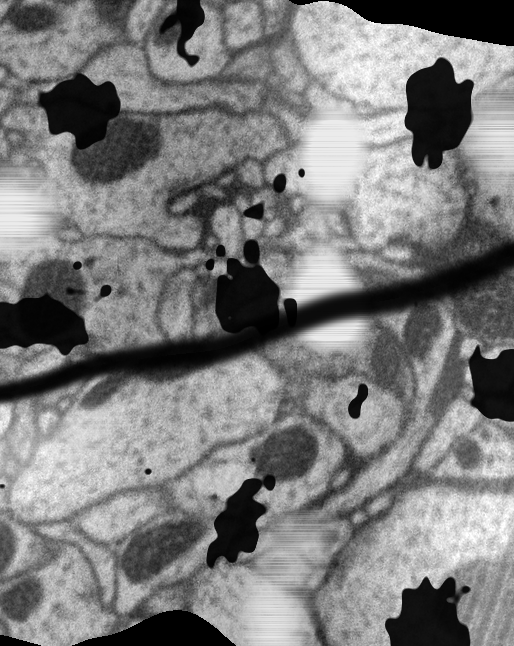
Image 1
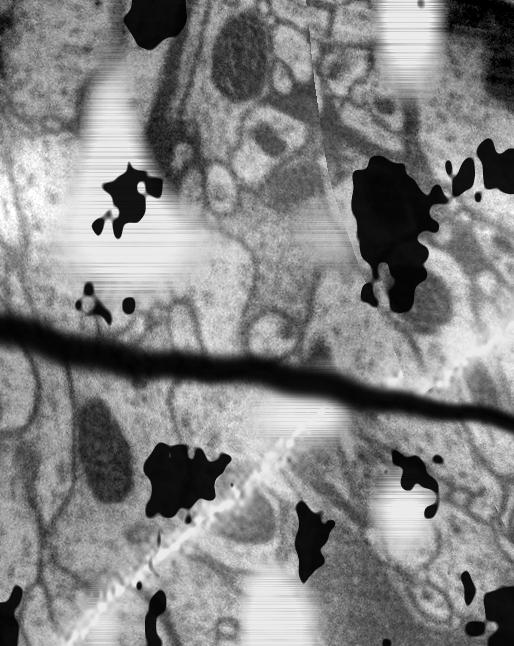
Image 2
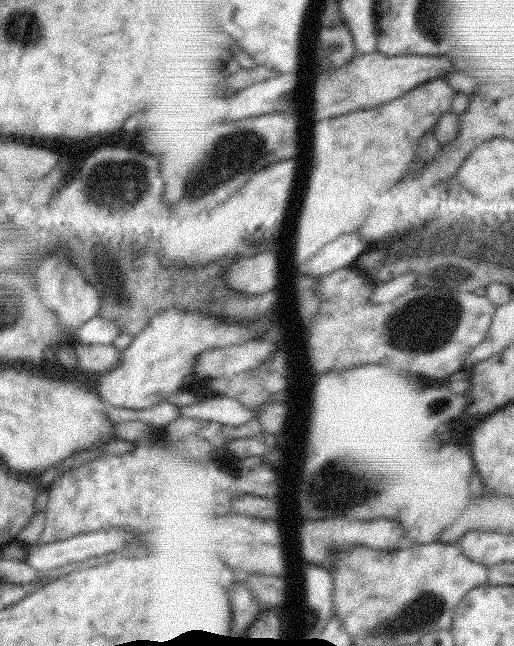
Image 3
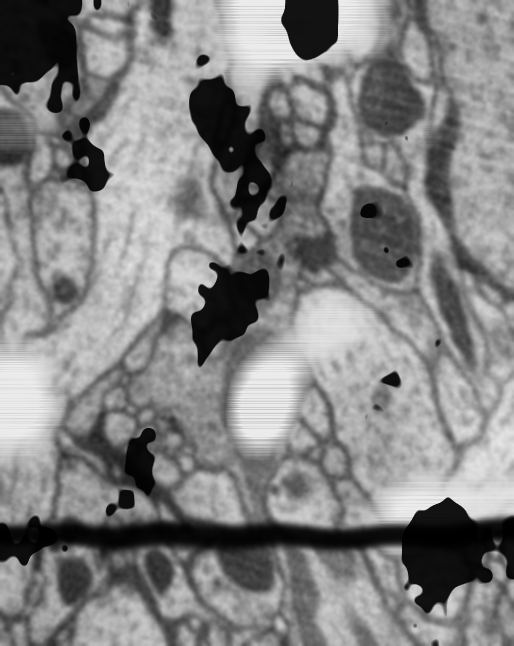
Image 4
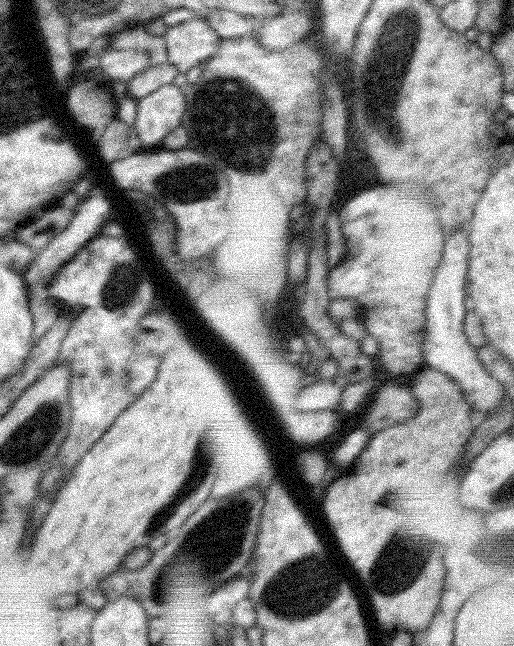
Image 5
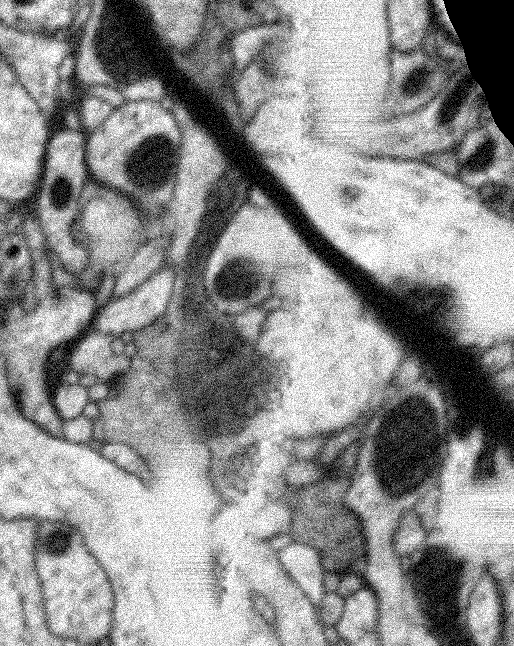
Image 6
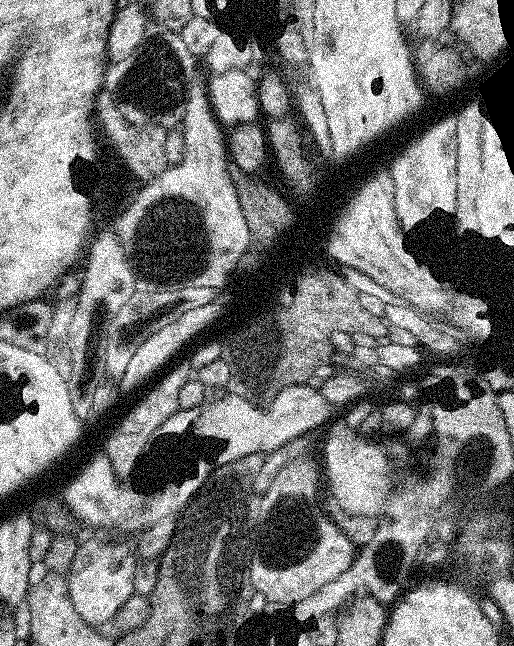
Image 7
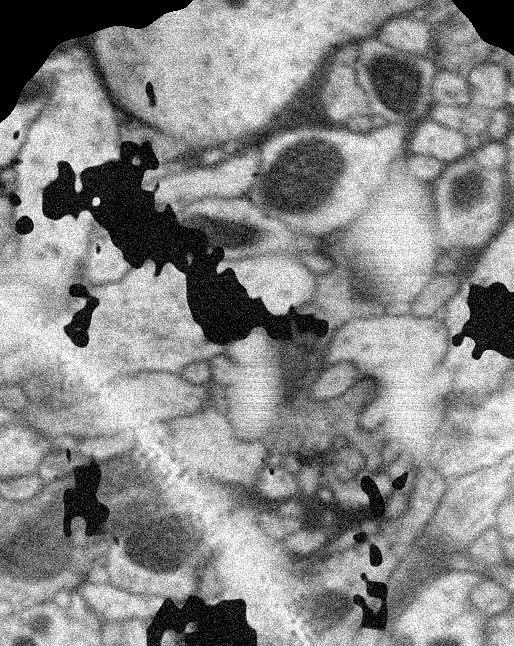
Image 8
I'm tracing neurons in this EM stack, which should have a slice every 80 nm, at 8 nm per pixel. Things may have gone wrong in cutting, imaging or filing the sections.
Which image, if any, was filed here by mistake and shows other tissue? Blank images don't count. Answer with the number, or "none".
none

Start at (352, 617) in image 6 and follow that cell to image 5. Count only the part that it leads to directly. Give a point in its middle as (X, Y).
(160, 112)

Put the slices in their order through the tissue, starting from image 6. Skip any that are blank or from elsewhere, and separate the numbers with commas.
6, 4, 7, 8, 3, 2, 1, 5

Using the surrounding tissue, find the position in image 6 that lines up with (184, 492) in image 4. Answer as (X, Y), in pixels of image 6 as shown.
(120, 315)

